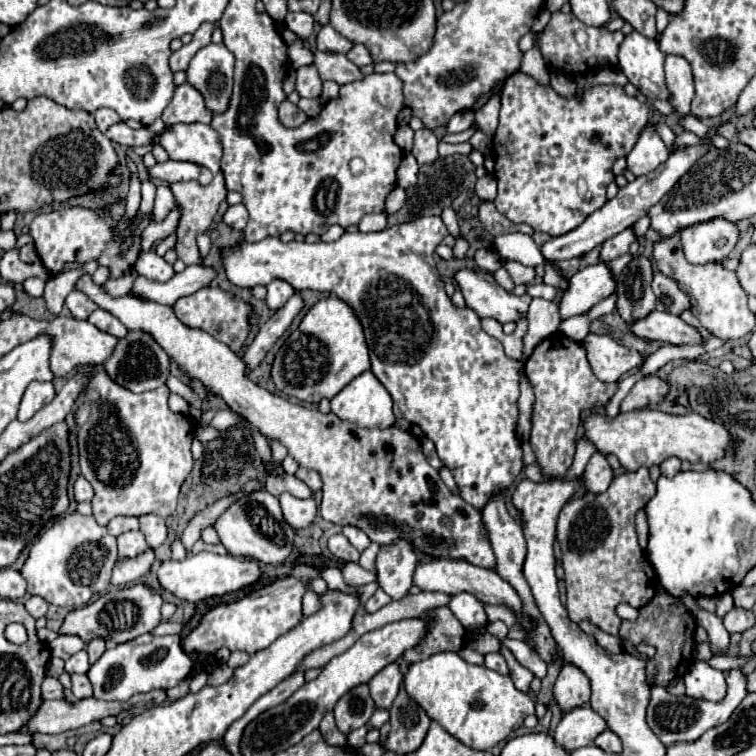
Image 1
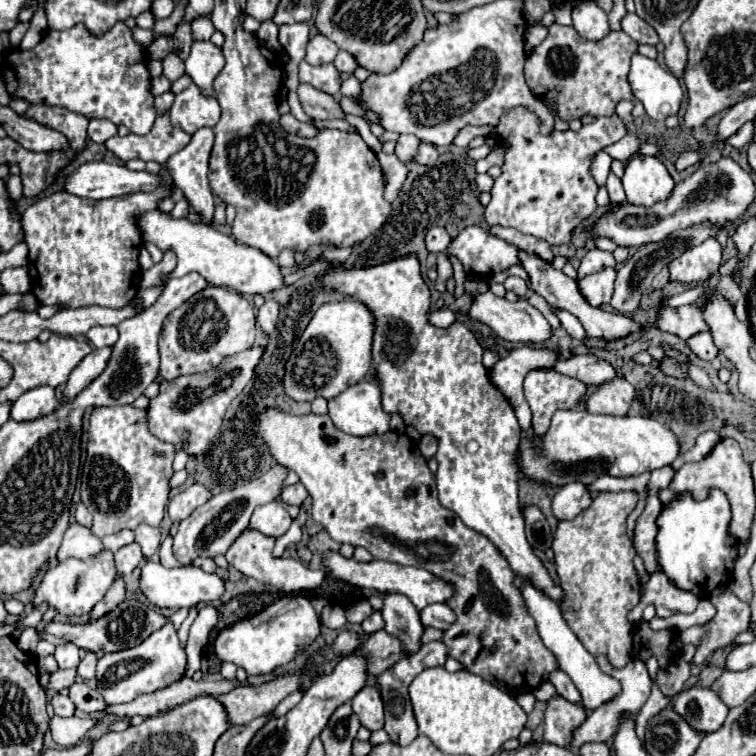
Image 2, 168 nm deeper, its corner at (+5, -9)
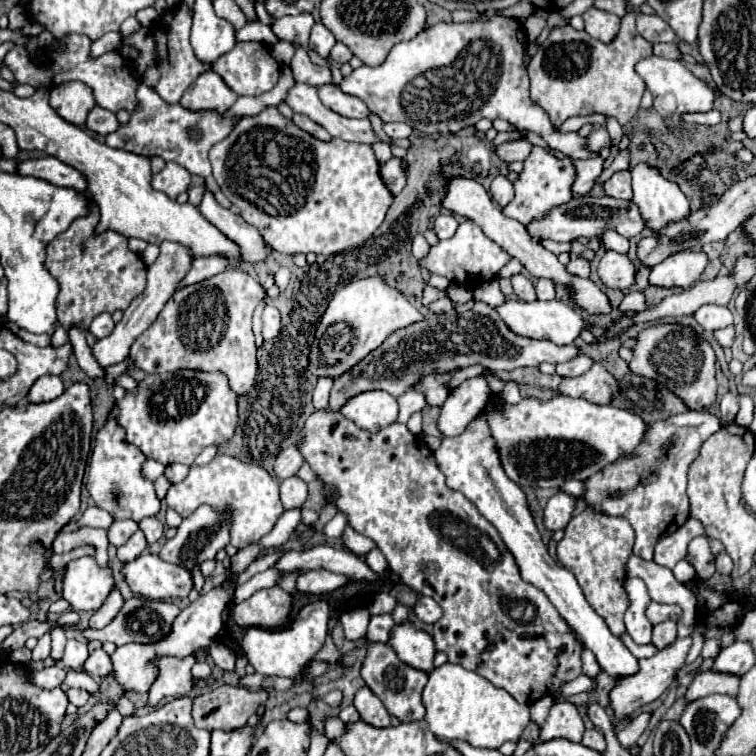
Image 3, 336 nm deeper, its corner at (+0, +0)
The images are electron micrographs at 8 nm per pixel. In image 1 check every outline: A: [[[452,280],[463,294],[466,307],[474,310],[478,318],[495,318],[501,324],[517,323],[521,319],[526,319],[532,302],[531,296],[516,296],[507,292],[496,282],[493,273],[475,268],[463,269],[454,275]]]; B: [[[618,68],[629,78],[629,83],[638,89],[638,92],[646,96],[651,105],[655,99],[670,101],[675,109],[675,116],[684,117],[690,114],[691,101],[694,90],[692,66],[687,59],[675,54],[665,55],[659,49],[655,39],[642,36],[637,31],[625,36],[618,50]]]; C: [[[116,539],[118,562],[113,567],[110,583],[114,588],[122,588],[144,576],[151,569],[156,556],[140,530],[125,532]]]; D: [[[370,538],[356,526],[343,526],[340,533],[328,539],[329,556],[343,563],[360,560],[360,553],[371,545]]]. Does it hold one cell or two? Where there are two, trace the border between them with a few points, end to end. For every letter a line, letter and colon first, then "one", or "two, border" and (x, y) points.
A: one
B: two, border (666, 55), (663, 61), (663, 72), (670, 100)
C: two, border (149, 549), (147, 548), (134, 557), (118, 559)
D: two, border (340, 532), (349, 542), (359, 553)

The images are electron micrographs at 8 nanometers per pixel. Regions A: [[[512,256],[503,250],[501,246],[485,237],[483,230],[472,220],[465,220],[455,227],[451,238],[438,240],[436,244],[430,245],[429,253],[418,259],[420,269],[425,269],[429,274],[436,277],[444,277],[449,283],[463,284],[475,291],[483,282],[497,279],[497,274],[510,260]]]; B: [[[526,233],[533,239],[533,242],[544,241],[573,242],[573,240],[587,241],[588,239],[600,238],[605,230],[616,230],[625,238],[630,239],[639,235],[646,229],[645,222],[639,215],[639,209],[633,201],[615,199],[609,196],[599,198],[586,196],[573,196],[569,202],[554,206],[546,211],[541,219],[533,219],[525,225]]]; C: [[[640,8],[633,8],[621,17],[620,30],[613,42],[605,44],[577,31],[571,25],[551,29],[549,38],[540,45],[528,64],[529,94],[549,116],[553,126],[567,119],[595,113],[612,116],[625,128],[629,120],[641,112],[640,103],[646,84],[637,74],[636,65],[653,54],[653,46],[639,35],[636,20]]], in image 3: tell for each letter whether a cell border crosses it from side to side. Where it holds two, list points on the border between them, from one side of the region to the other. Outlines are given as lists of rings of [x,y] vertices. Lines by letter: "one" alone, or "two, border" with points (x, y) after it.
A: one
B: one
C: one

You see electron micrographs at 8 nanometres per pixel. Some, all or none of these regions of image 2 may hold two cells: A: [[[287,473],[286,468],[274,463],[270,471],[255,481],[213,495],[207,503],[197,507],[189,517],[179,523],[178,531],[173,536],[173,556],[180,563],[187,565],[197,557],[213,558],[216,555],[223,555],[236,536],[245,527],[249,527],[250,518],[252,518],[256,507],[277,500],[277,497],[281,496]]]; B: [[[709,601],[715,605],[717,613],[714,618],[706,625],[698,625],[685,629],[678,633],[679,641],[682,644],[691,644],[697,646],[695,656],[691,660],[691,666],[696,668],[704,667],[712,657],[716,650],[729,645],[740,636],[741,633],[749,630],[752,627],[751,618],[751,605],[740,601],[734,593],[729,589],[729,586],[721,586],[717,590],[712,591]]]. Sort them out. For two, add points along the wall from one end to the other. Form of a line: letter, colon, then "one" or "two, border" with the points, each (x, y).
A: one
B: one

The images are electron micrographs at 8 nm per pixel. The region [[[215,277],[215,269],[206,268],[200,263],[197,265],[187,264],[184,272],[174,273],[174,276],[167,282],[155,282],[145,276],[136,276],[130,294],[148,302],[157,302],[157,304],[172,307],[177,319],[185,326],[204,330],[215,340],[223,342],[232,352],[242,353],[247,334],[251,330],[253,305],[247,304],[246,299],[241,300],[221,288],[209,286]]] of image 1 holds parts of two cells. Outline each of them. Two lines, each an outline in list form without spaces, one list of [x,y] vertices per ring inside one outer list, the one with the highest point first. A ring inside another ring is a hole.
[[[186,265],[185,271],[174,273],[167,282],[155,282],[145,276],[136,276],[130,294],[148,302],[157,302],[173,307],[178,298],[190,296],[197,290],[209,285],[216,277],[216,270],[197,265]]]
[[[207,285],[190,296],[178,298],[177,302],[174,302],[172,310],[177,319],[185,326],[204,330],[205,333],[211,334],[215,340],[223,342],[232,352],[242,353],[247,334],[251,330],[251,312],[253,312],[253,305],[247,304],[246,299],[241,300],[221,288]]]

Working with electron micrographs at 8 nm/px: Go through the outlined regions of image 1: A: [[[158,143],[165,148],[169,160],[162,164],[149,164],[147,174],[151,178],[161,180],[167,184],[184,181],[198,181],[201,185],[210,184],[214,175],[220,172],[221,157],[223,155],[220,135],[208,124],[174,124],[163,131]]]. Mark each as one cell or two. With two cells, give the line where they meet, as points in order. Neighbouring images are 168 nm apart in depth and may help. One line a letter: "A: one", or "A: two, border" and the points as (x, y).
A: two, border (169, 159), (190, 161), (202, 165), (213, 175)

